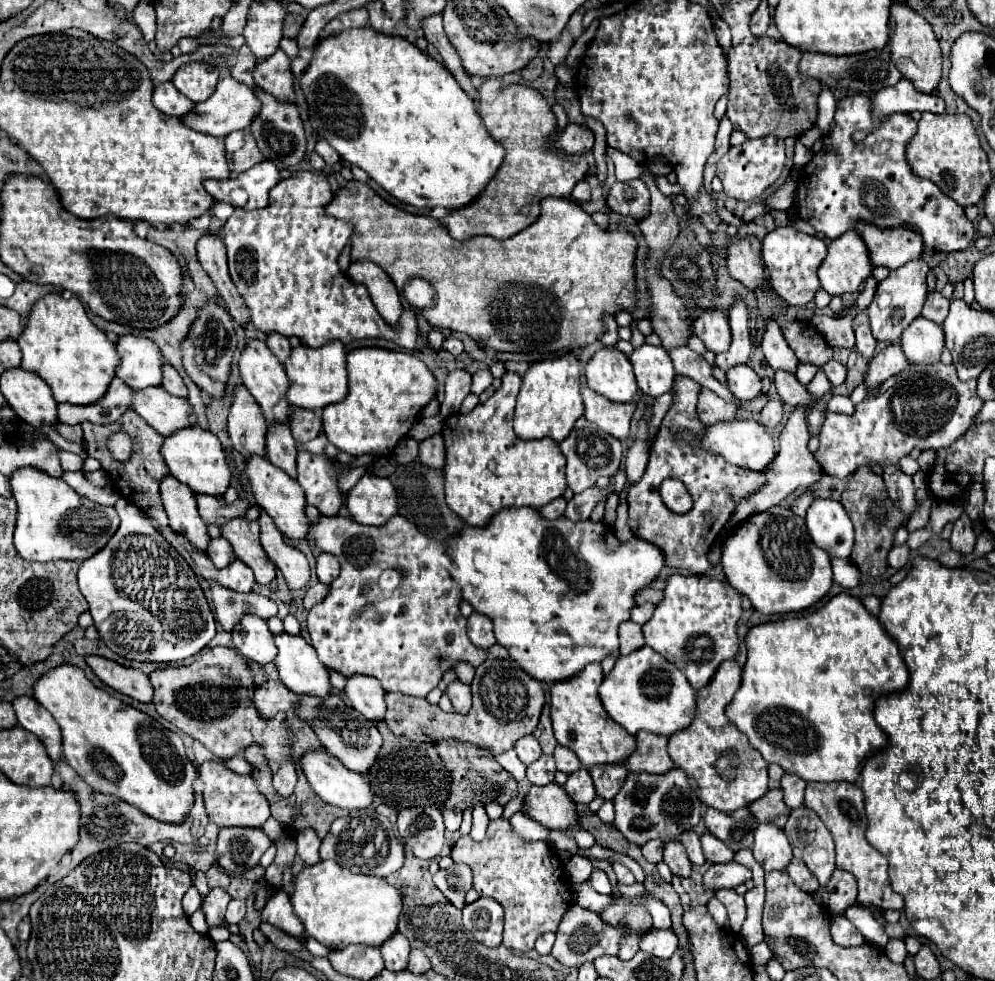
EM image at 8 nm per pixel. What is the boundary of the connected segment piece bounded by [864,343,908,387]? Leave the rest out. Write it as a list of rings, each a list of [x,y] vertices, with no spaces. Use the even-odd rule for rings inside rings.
[[[898,343],[896,345],[888,345],[880,353],[876,353],[874,359],[870,361],[870,365],[866,369],[866,375],[864,375],[864,383],[868,387],[880,385],[888,377],[898,375],[900,371],[904,371],[906,367],[908,367],[908,359],[906,359],[902,347]]]

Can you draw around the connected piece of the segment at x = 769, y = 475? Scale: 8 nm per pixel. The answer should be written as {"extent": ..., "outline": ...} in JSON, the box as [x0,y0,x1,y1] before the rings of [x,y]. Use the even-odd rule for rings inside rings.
{"extent":[726,403,822,529],"outline":[[[812,403],[810,405],[796,405],[788,417],[788,421],[784,423],[784,429],[780,433],[780,449],[776,453],[776,457],[772,459],[772,463],[762,471],[762,477],[764,477],[764,483],[760,485],[758,491],[754,491],[752,495],[744,497],[744,499],[738,499],[736,503],[736,509],[730,517],[730,521],[726,523],[726,529],[732,529],[736,527],[738,523],[742,523],[744,519],[748,519],[750,515],[754,513],[762,513],[778,503],[782,503],[784,499],[788,499],[788,495],[792,495],[794,491],[802,491],[806,489],[808,485],[814,485],[822,471],[820,471],[820,465],[816,463],[814,455],[806,449],[808,445],[808,439],[810,439],[810,433],[808,433],[808,423],[806,423],[806,415],[810,411]]]}

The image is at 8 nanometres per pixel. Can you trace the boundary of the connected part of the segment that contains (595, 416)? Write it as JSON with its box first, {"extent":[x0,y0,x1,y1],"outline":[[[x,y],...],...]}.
{"extent":[582,385,636,439],"outline":[[[586,385],[582,387],[582,399],[584,399],[584,417],[592,423],[596,423],[602,431],[624,439],[630,431],[632,413],[636,411],[636,403],[614,403],[600,395],[596,395]]]}

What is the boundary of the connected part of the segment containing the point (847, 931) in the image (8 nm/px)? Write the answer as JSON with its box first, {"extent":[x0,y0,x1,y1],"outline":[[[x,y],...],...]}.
{"extent":[830,915,864,947],"outline":[[[836,915],[832,919],[830,931],[832,939],[842,947],[856,947],[864,943],[864,935],[860,935],[860,931],[856,931],[856,927],[844,915]]]}

